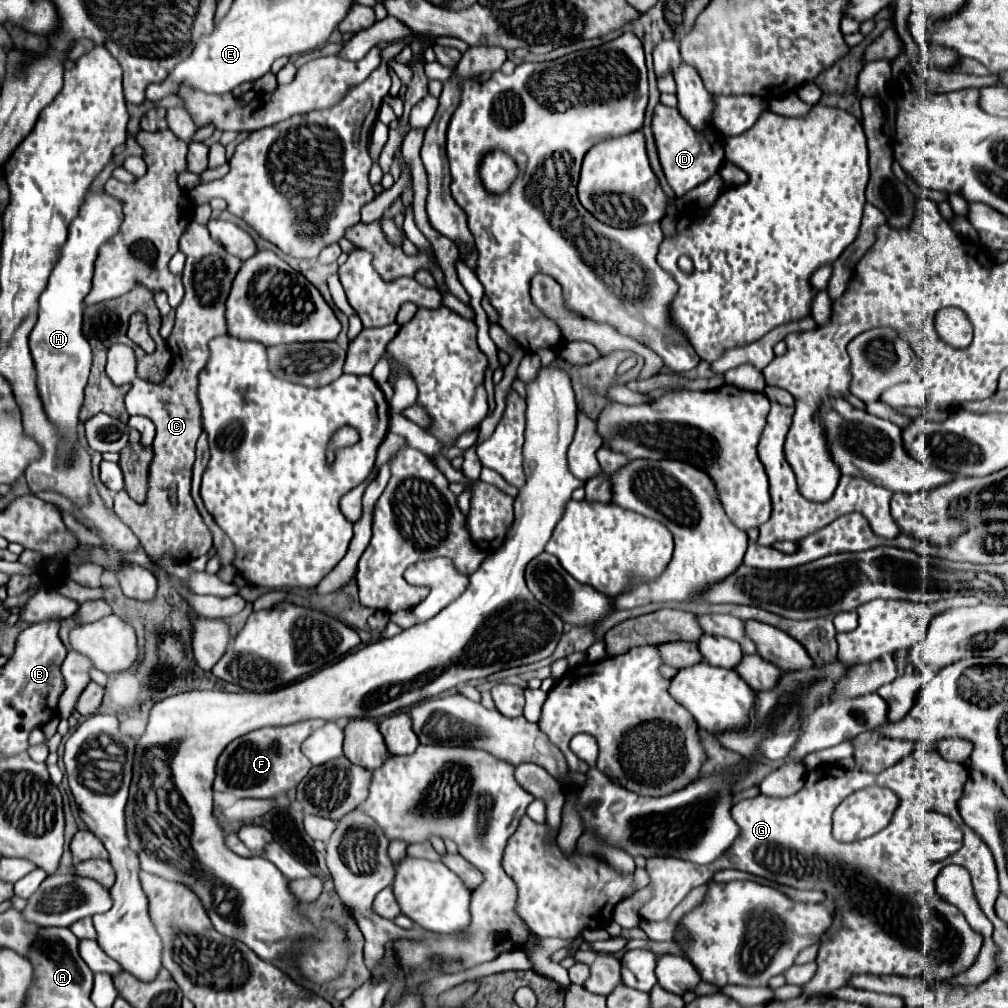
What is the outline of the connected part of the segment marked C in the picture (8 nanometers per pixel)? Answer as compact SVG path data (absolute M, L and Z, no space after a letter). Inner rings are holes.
M190 223L188 229L184 231L184 235L180 237L180 251L186 255L186 265L184 265L184 301L180 303L180 307L176 309L176 323L172 329L172 335L166 339L168 349L172 353L172 365L168 371L168 377L162 381L162 385L154 385L154 383L146 383L142 379L136 379L136 357L132 347L128 345L112 345L108 349L108 365L106 365L106 373L112 379L112 383L116 385L124 385L132 381L132 389L126 393L126 411L130 415L144 415L148 419L154 421L156 425L156 437L152 443L154 449L154 461L150 465L150 493L144 505L136 503L126 491L118 491L114 495L114 511L122 517L122 521L126 521L132 531L140 537L142 549L156 561L162 555L172 555L176 561L188 563L200 555L206 555L212 549L212 535L208 531L208 527L204 525L194 499L190 495L190 477L192 477L192 465L194 465L194 449L196 449L196 441L202 433L202 409L200 409L200 401L198 401L198 375L200 371L206 367L208 363L208 343L214 337L226 335L228 327L226 327L226 297L230 293L230 285L238 273L238 269L242 267L242 261L230 253L226 253L226 249L222 249L222 245L218 245L206 225L198 225L198 223Z

